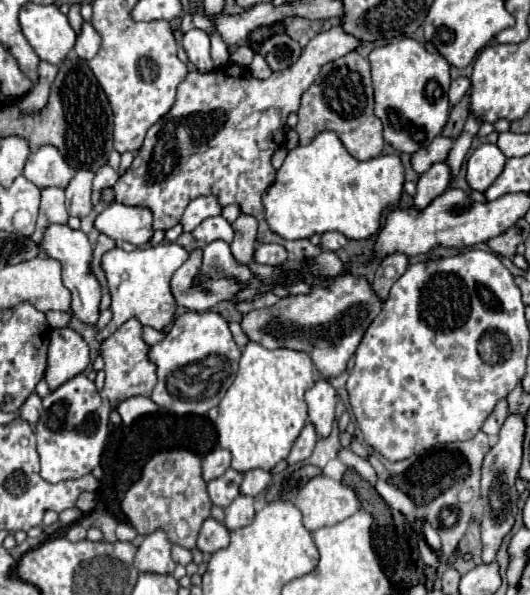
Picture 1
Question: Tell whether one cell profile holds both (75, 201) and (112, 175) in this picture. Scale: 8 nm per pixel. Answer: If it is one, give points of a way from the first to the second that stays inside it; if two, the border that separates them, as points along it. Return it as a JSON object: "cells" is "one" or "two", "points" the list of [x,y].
{"cells":"two","points":[[93,206],[91,201],[91,195],[95,173]]}

